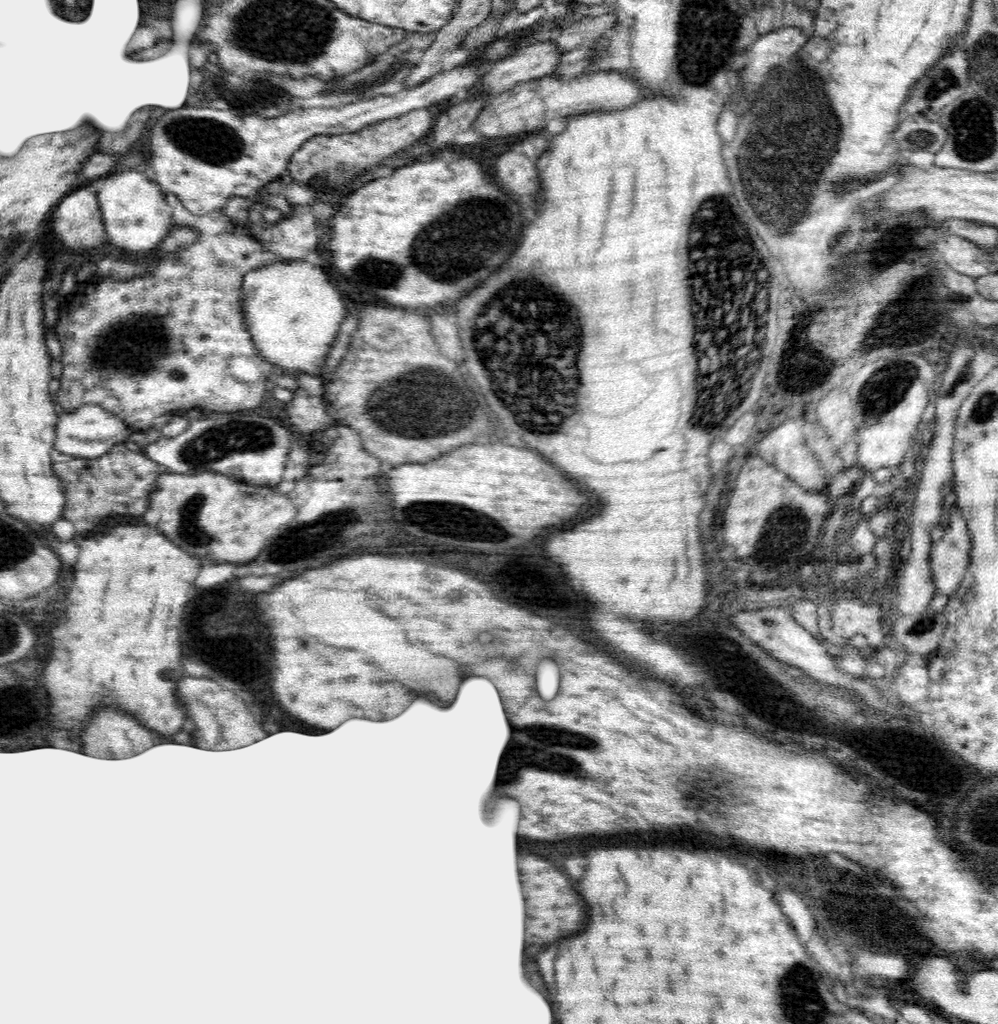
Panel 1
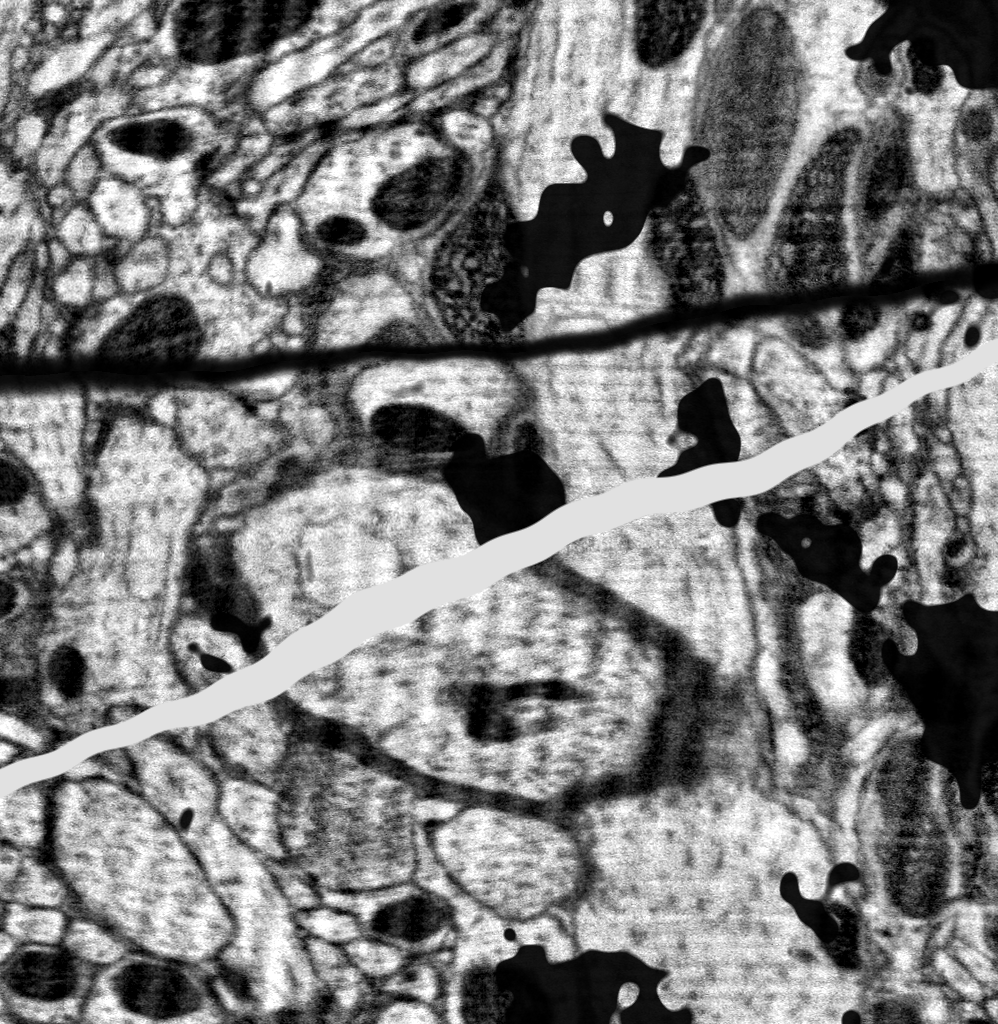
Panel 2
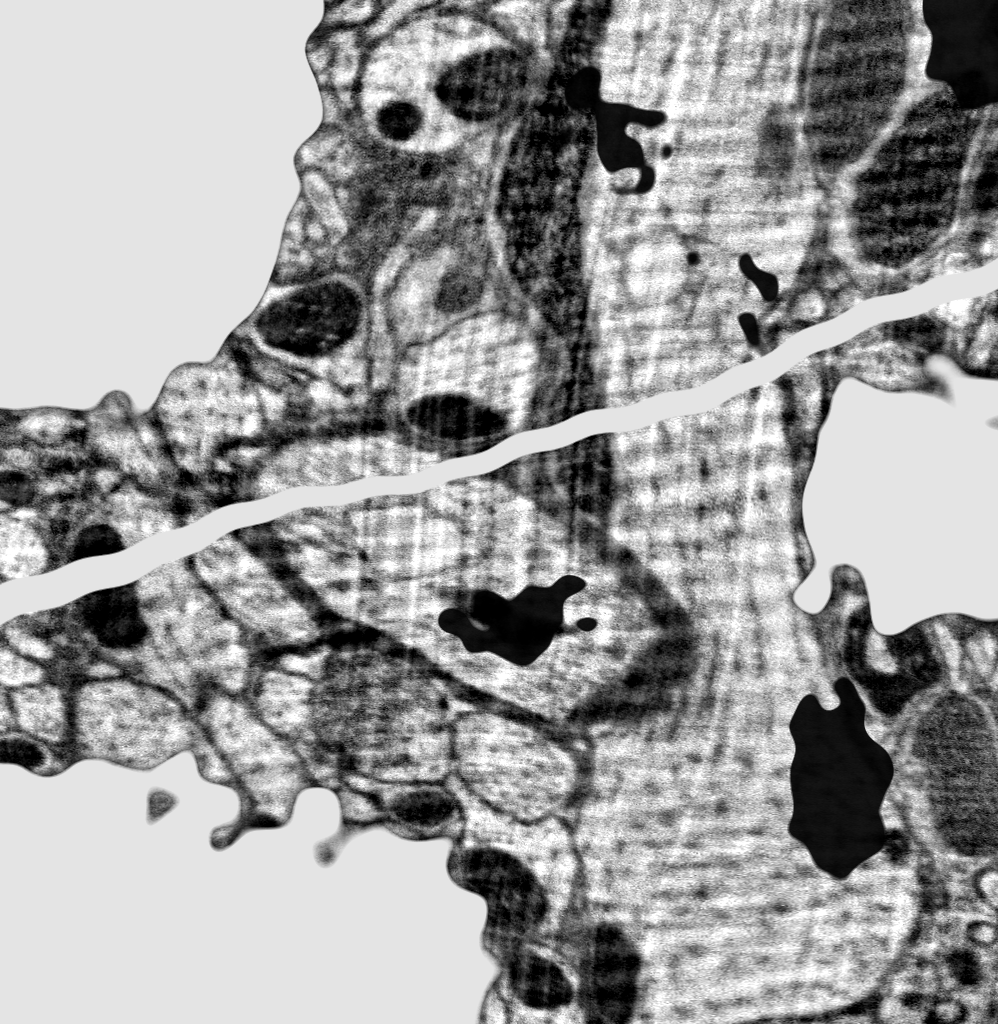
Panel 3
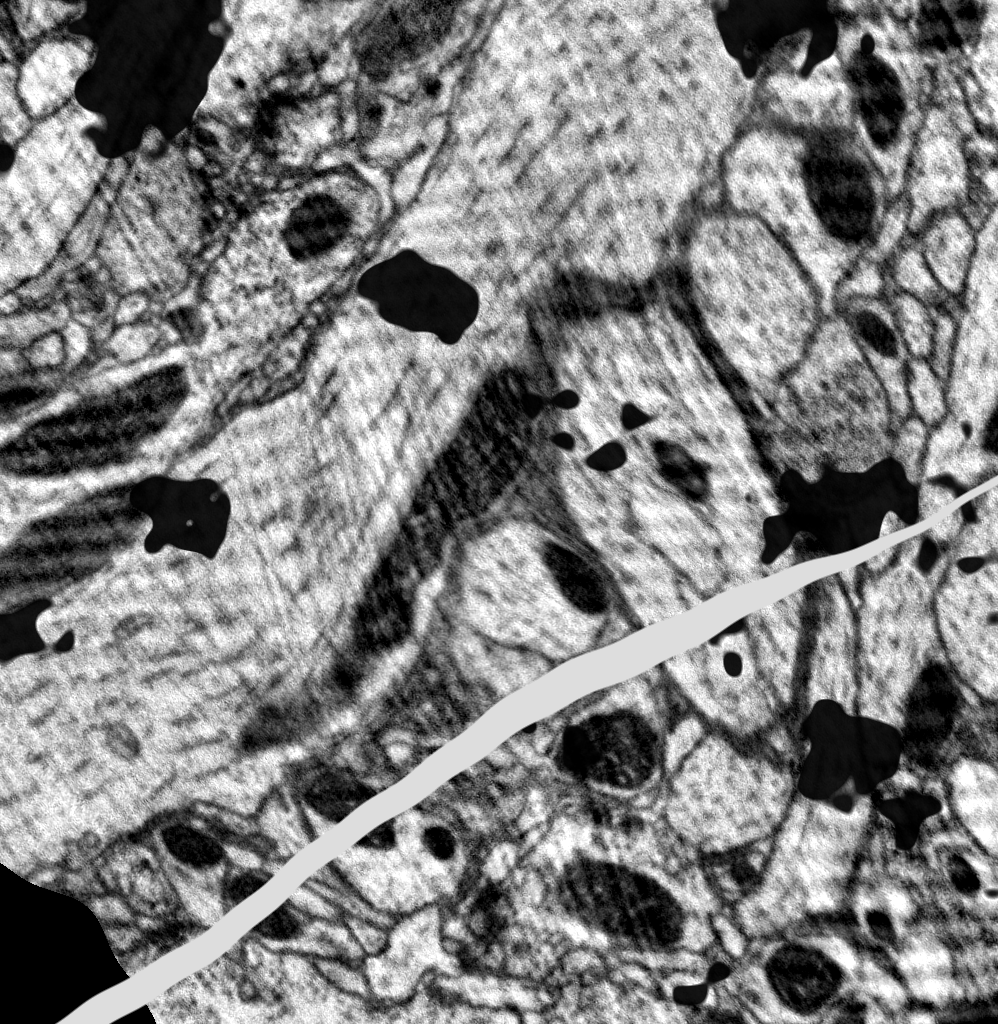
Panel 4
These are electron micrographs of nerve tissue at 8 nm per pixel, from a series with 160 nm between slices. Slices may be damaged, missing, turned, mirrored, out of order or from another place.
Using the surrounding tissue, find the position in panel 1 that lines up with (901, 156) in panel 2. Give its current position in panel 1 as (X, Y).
(946, 199)

